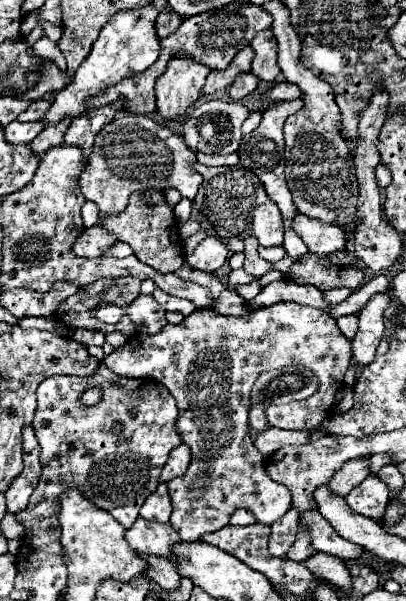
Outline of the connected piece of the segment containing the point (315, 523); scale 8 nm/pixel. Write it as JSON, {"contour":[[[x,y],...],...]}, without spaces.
{"contour":[[[307,511],[301,515],[301,525],[305,525],[311,533],[311,545],[321,551],[329,553],[341,559],[359,559],[363,555],[363,549],[347,539],[343,539],[331,525],[325,521],[319,511]]]}

